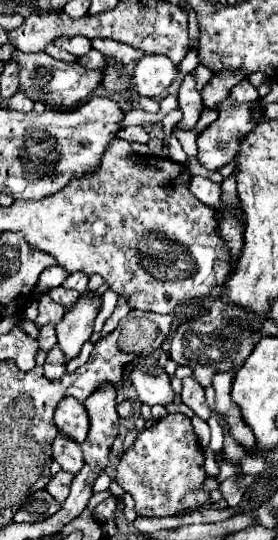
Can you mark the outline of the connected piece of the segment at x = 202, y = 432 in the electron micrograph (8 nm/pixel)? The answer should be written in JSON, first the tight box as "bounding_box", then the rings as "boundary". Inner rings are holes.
{"bounding_box":[191,415,210,448],"boundary":[[[194,415],[191,418],[191,423],[194,428],[194,432],[200,441],[200,445],[202,448],[207,448],[209,446],[210,441],[210,428],[207,422],[202,421],[198,416]]]}

